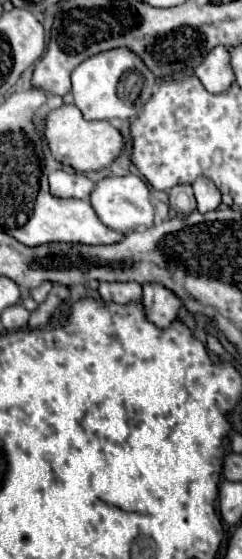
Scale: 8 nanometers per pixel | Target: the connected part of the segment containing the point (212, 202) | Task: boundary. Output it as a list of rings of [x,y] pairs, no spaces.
[[[197,177],[197,181],[193,183],[193,191],[195,191],[195,199],[197,199],[197,209],[201,213],[207,213],[207,211],[213,211],[219,207],[221,193],[213,185],[213,181],[209,181],[207,177]]]

